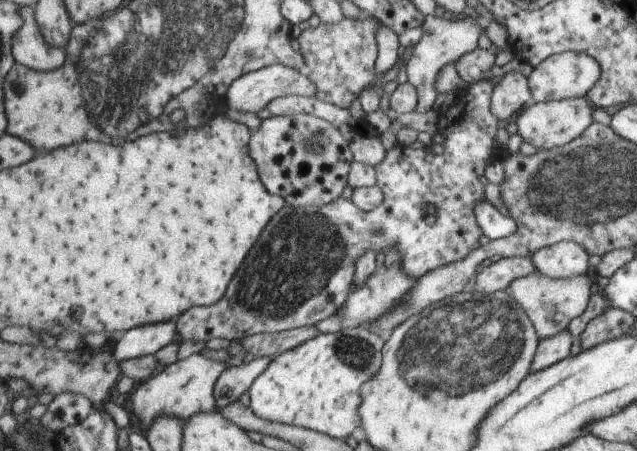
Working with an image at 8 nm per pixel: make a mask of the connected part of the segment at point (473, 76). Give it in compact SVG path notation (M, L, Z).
M477 47L457 60L455 68L461 80L464 80L467 84L479 82L488 75L495 65L495 55L494 50Z

